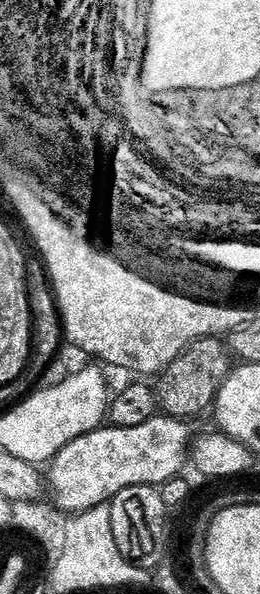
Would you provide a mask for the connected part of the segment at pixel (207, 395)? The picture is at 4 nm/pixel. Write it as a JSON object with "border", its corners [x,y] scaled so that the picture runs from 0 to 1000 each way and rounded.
{"border":[[[800,567],[731,579],[712,593],[646,614],[596,646],[600,675],[631,699],[673,705],[742,707],[823,682],[842,653],[896,623],[896,609],[873,582],[838,567]]]}

